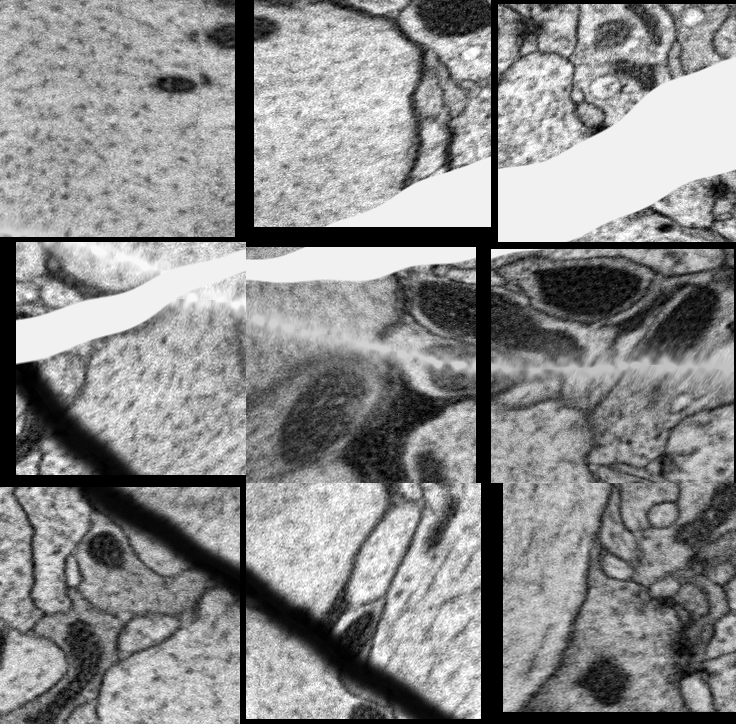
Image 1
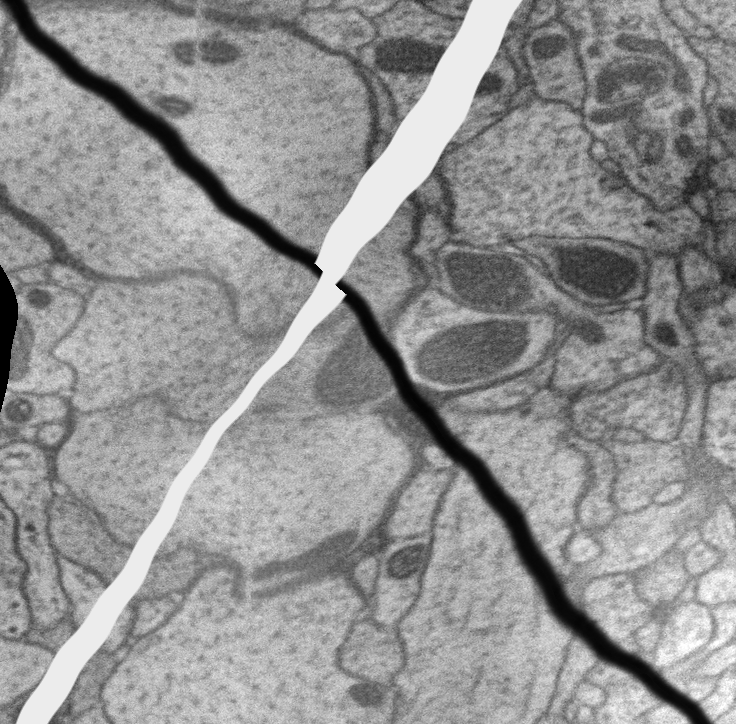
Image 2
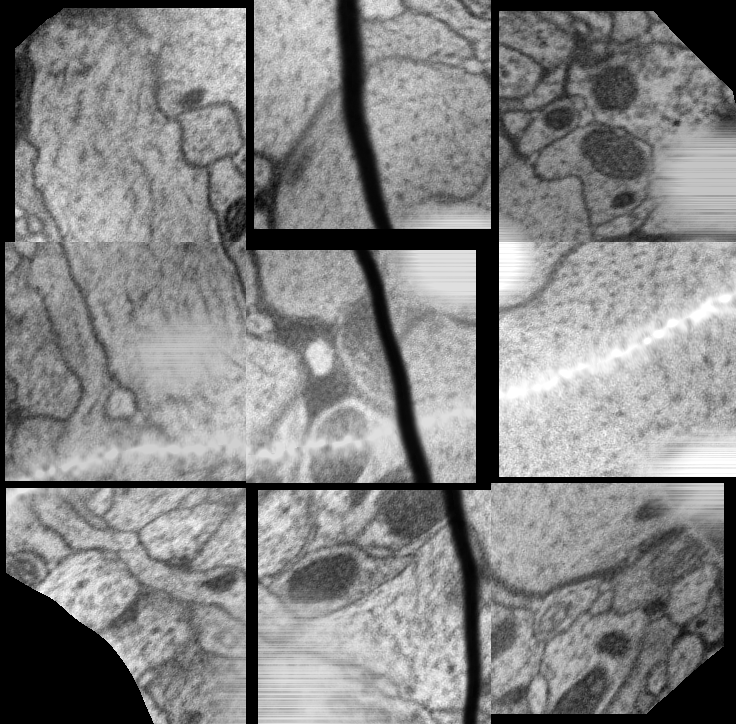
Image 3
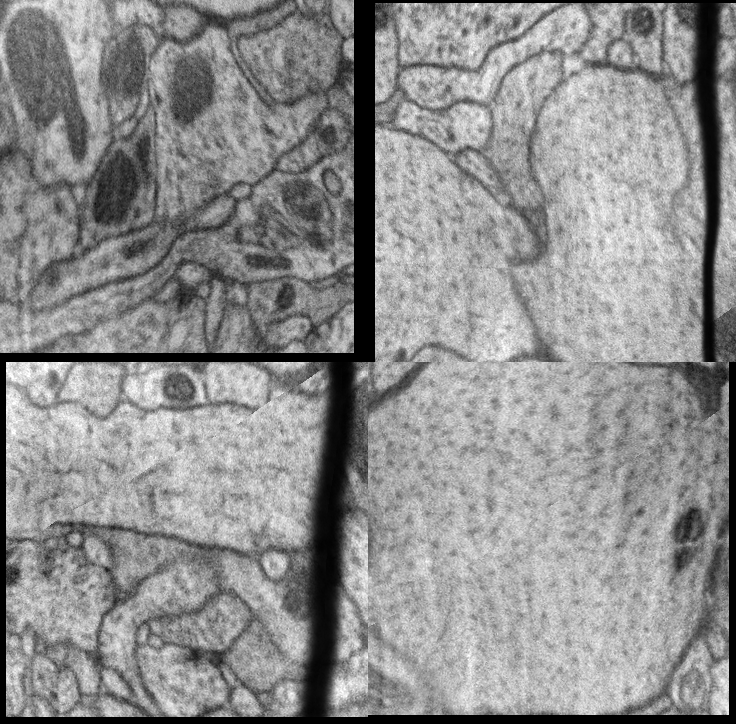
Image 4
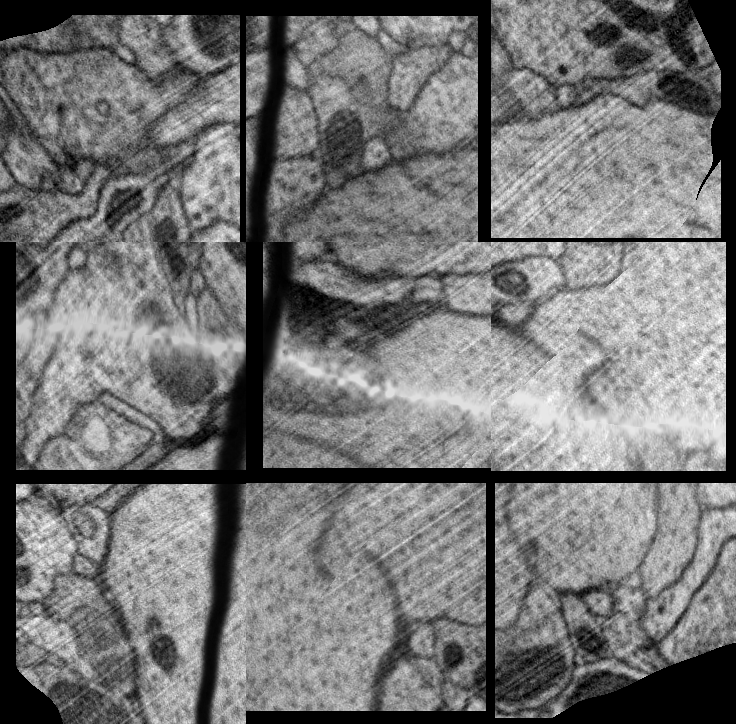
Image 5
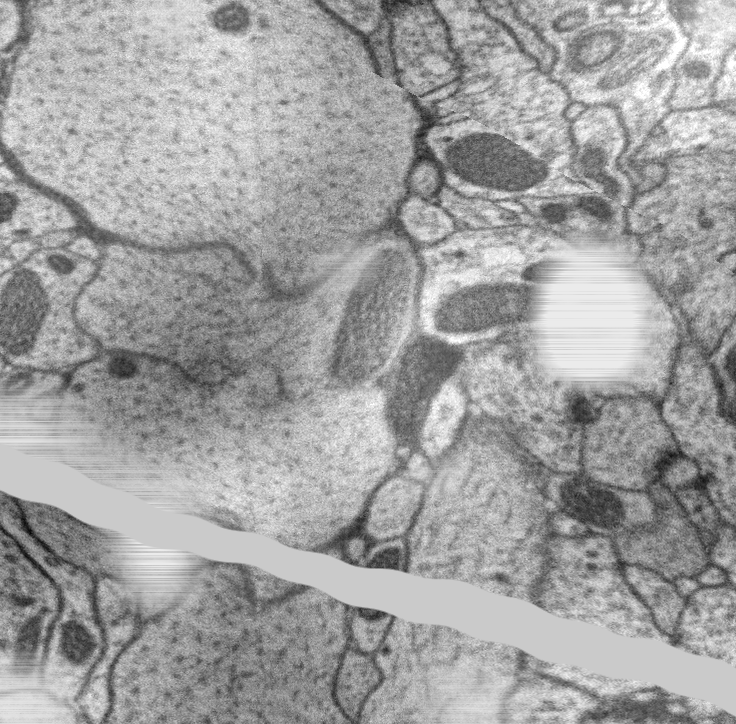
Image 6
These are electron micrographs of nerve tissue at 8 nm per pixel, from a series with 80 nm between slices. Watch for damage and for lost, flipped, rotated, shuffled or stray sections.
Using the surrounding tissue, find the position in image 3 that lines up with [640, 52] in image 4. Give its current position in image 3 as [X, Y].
[529, 133]

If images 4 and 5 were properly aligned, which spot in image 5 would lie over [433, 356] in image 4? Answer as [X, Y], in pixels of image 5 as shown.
[602, 273]

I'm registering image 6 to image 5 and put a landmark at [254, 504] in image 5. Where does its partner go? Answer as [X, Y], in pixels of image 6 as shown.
[299, 227]

